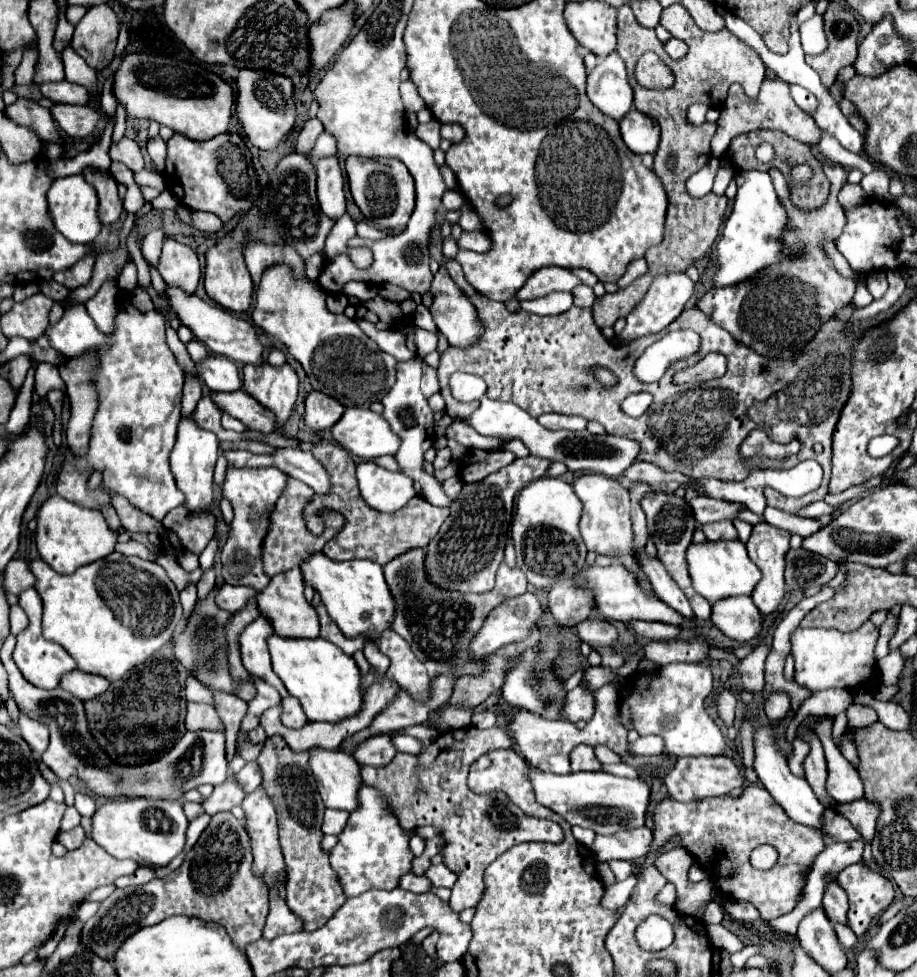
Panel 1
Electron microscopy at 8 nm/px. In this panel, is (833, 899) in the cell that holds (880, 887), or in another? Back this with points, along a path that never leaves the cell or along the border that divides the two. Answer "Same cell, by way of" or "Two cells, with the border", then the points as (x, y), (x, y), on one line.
Two cells, with the border (836, 879), (839, 885), (846, 891), (848, 897), (848, 927)

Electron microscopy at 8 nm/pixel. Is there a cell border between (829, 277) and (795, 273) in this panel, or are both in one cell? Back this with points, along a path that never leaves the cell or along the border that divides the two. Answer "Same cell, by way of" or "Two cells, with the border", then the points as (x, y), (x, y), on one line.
Same cell, by way of (829, 283)

